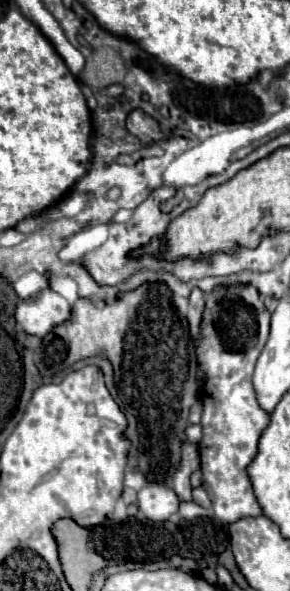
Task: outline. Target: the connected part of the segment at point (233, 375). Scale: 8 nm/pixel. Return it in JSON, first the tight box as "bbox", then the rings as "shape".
{"bbox":[197,285,271,523],"shape":[[[251,285],[215,287],[205,295],[201,345],[197,347],[199,365],[207,375],[199,393],[203,403],[203,439],[199,443],[199,453],[203,487],[209,491],[213,511],[223,523],[263,515],[247,467],[257,455],[263,429],[269,425],[269,415],[259,407],[251,383],[255,363],[269,335],[269,317],[271,313],[265,309],[263,297]]]}

